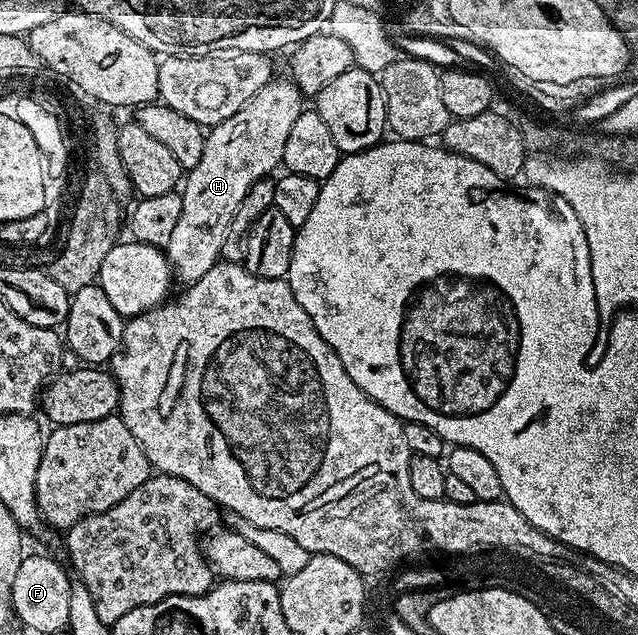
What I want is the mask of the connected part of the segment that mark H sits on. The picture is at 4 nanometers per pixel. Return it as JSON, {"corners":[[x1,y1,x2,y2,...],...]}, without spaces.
{"corners":[[273,78,265,86,261,86,261,90,257,90,257,94,253,94,253,98,249,98,249,102,245,102,245,106,241,106,241,110,237,110,233,118,225,118,225,122,214,125,206,133,204,154,182,181,181,219,177,221,177,227,173,229,173,235,165,249,176,281,183,280,184,285,197,282,207,271,213,270,215,264,220,263,223,243,233,222,233,214,237,214,237,206,241,206,245,194,258,180,268,179,272,175,271,171,282,165,289,130,293,130,293,122,297,122,297,118,305,110,303,101,305,95,291,78]]}

